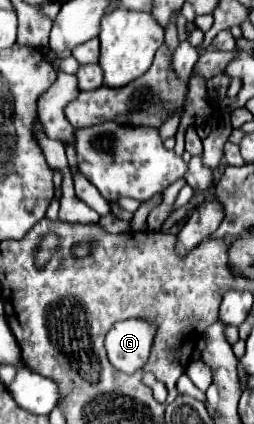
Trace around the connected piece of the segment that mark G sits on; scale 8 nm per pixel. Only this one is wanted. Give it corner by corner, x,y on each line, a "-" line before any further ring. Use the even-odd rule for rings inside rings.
142,317
118,321
106,335
110,363
122,373
134,373
148,361
156,327

